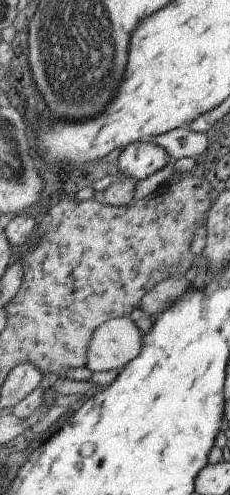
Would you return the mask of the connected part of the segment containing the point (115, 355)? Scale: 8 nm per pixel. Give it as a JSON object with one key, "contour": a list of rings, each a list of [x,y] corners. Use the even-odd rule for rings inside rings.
{"contour":[[[131,318],[114,319],[101,325],[95,339],[90,341],[88,367],[95,372],[129,365],[141,353],[143,333]]]}

